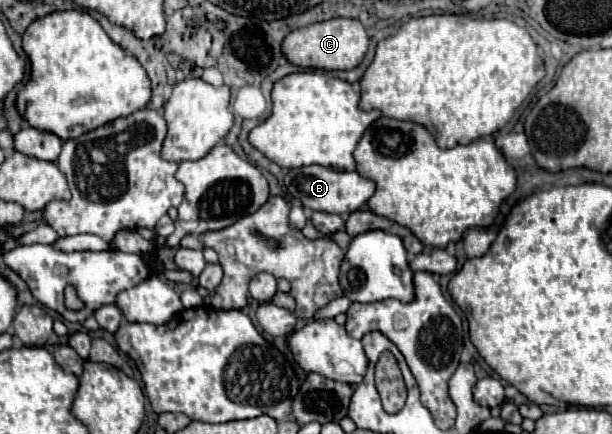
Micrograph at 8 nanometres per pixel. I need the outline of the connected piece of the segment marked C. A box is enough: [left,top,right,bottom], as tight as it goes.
[283,18,369,70]

